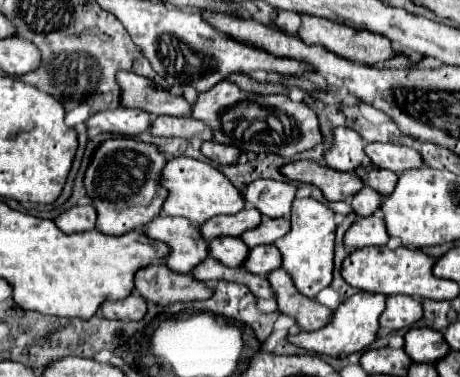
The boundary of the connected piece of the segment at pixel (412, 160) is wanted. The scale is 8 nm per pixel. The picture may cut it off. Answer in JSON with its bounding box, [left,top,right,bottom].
[366,144,424,174]

